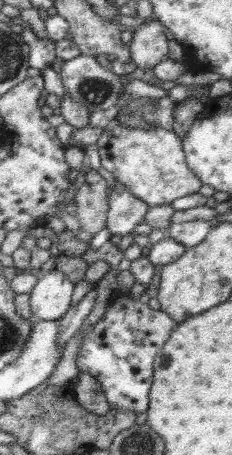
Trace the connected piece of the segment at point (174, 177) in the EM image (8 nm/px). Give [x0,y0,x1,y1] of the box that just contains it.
[96,121,202,206]

